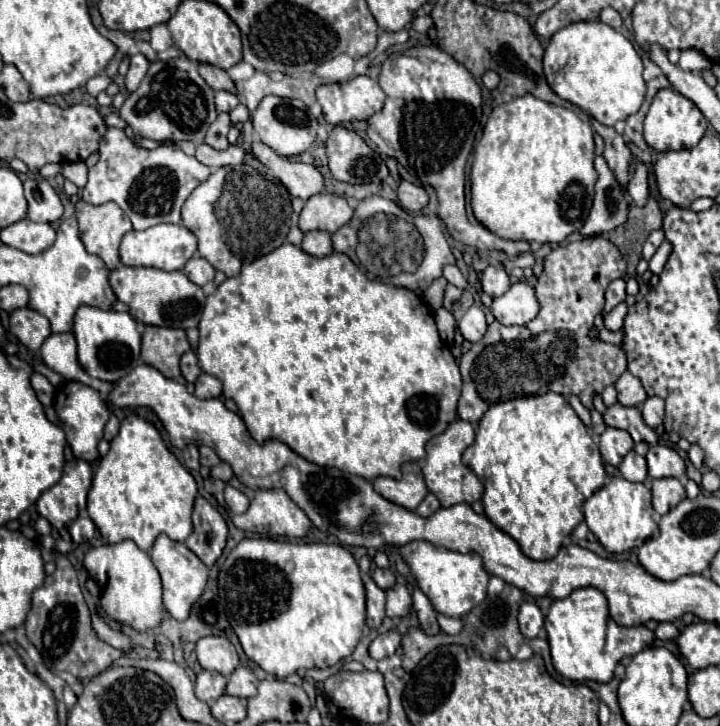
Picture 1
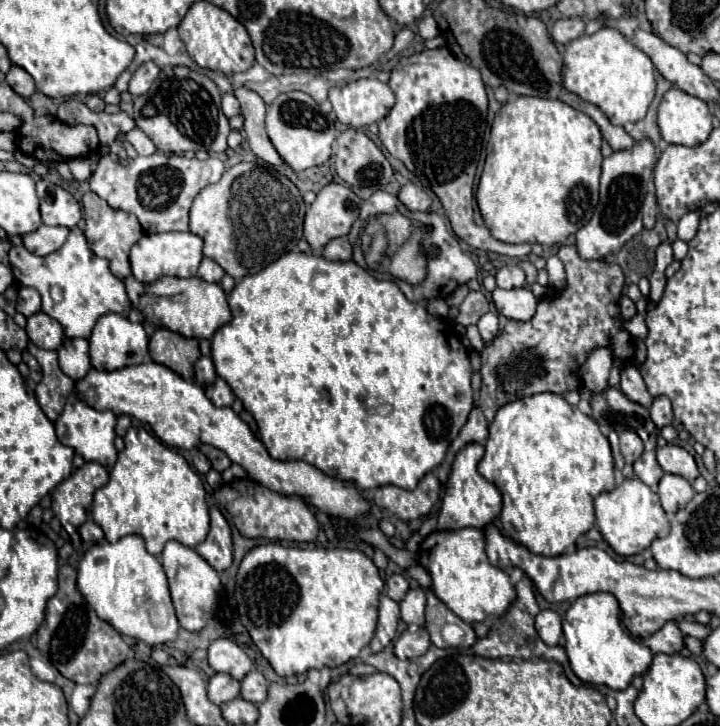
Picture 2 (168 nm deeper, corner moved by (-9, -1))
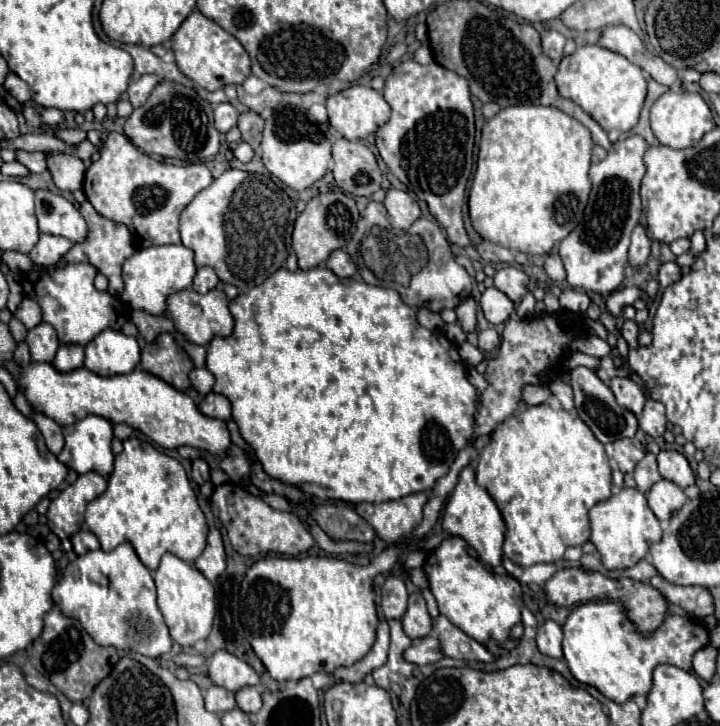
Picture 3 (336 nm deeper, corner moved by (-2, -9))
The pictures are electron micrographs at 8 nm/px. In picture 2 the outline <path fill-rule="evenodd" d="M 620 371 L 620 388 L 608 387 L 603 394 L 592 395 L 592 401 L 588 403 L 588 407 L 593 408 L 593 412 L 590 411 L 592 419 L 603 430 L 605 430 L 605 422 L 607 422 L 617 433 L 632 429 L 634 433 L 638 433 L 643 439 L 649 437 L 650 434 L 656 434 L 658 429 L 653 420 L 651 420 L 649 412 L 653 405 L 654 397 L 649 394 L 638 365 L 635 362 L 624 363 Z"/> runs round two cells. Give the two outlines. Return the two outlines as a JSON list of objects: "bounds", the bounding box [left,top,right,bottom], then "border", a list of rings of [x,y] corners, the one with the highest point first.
[{"bounds":[620,362,654,409],"border":[[[635,362],[624,363],[620,371],[620,389],[625,397],[647,409],[651,409],[654,397],[649,394],[638,365]]]},{"bounds":[588,387,658,439],"border":[[[608,387],[607,391],[603,392],[603,394],[593,394],[592,401],[588,403],[588,407],[590,406],[593,408],[593,412],[590,411],[592,419],[603,430],[605,430],[605,422],[607,422],[617,433],[632,429],[634,433],[638,433],[643,439],[649,437],[650,434],[656,434],[658,432],[655,423],[651,420],[649,409],[641,406],[641,404],[637,404],[637,402],[629,400],[621,392],[620,388]]]}]

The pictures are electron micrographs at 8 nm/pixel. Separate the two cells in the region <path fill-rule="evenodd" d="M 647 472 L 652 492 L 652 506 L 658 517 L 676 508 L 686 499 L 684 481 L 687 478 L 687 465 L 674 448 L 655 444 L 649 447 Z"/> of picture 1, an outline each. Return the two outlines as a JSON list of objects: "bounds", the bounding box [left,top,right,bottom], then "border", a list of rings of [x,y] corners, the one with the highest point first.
[{"bounds":[645,444,687,481],"border":[[[655,444],[649,447],[647,453],[645,459],[650,479],[675,477],[681,481],[686,480],[687,465],[674,448]]]},{"bounds":[649,477,686,517],"border":[[[675,477],[650,479],[649,485],[652,492],[652,506],[658,517],[676,508],[680,501],[686,499],[684,481]]]}]

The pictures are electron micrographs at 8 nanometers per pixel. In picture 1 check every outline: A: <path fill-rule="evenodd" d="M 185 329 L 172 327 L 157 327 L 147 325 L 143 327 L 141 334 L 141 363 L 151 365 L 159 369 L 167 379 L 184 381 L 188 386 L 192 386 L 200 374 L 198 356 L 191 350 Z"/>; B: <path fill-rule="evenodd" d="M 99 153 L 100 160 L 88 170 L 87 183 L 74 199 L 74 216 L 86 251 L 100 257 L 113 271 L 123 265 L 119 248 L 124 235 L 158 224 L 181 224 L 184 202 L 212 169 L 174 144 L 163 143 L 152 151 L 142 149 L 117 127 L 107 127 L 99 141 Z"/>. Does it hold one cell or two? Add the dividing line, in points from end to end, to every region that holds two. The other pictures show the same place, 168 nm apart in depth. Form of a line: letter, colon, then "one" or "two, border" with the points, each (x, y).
A: two, border (191, 350), (188, 350), (180, 358), (182, 380)
B: two, border (78, 197), (91, 204), (99, 204), (111, 200), (125, 214), (133, 229)

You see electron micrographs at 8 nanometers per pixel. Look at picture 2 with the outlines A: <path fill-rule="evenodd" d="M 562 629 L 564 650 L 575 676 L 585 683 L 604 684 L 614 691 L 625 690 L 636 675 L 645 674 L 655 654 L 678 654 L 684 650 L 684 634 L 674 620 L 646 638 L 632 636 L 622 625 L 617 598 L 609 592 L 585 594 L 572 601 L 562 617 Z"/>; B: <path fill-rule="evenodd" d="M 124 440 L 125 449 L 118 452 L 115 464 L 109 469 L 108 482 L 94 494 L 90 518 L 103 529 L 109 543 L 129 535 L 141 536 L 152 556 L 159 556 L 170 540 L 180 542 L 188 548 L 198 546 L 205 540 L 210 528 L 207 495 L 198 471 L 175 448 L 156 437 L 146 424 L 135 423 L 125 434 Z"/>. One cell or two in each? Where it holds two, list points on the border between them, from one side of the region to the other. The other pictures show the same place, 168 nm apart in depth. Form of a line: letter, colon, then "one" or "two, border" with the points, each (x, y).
A: one
B: one

